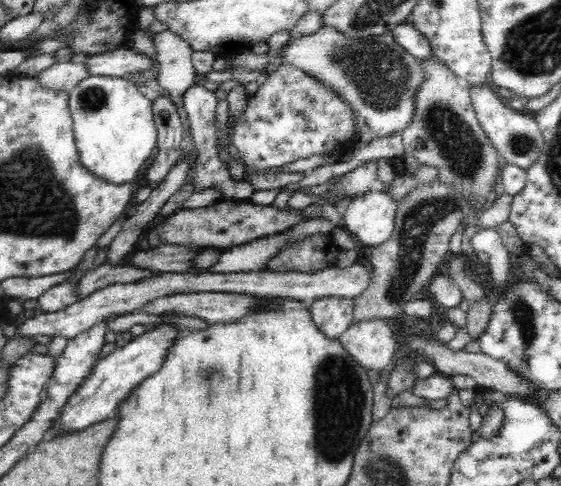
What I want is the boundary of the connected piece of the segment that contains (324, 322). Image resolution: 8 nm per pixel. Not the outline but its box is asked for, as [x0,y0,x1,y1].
[309,298,353,340]

